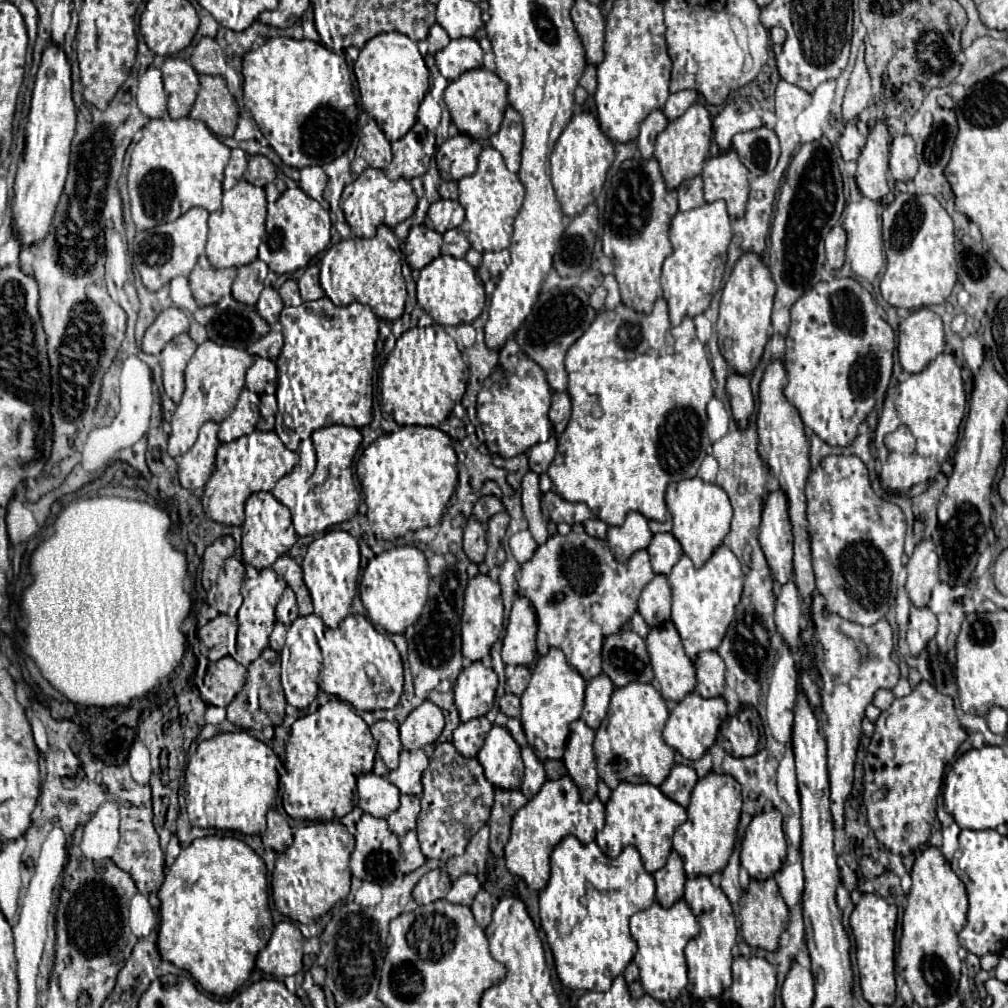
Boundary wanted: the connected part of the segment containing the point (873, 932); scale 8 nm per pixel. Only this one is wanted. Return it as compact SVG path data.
M863 894L859 904L851 914L851 930L857 946L857 966L861 976L863 998L875 1006L891 1006L895 1002L895 926L897 926L897 906L887 904L885 898L877 894Z

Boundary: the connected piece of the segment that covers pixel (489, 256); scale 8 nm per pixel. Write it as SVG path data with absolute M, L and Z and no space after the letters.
M499 250L499 252L485 252L483 254L483 266L491 272L491 276L499 276L509 264L509 252Z

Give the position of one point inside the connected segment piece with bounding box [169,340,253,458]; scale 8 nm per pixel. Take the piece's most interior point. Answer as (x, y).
(216, 374)

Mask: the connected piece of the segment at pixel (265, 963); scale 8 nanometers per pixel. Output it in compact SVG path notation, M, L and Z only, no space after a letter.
M283 920L275 924L269 944L259 952L256 968L275 978L287 978L301 972L303 934L295 922Z

